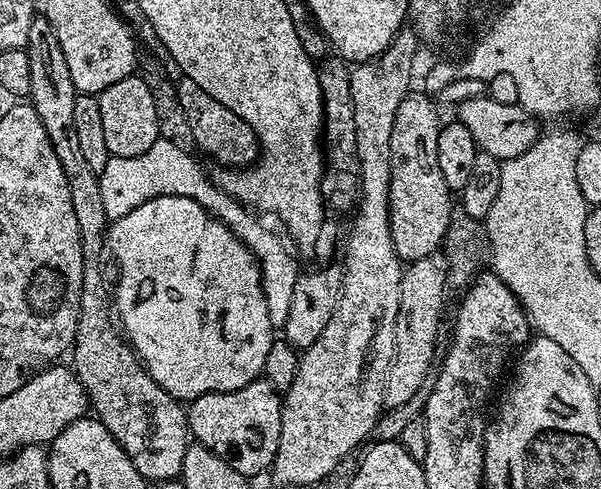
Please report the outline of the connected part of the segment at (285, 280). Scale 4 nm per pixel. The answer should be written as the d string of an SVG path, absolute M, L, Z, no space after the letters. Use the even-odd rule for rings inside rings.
M158 138L151 147L143 150L143 154L135 154L131 158L110 156L107 166L103 166L99 174L103 190L103 210L110 221L114 221L123 218L123 214L131 214L135 206L151 202L151 198L182 196L199 202L199 206L206 208L215 219L233 229L238 238L251 249L257 263L261 265L261 285L267 298L267 310L271 314L273 327L277 330L284 329L287 314L291 314L291 298L295 295L295 282L299 275L298 257L289 256L290 249L286 241L281 241L267 225L256 220L258 217L250 209L213 183L210 173L205 173L200 162L187 153L185 148L175 146L175 142Z

